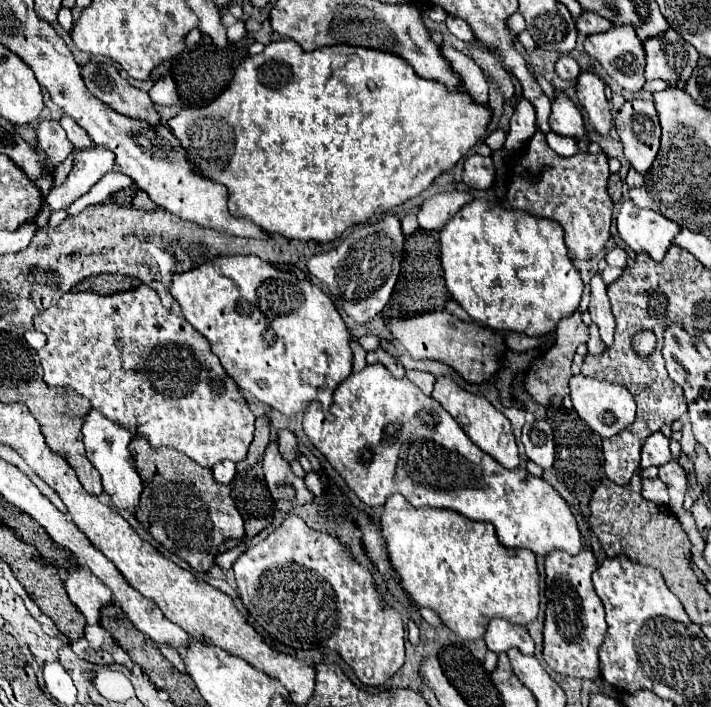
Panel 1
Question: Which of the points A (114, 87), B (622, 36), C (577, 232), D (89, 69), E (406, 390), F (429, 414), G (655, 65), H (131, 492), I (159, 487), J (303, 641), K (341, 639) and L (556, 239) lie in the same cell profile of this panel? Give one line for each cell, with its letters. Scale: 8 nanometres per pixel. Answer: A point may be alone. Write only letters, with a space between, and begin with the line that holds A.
A D
B
C
E F
G
H
I
J K
L

